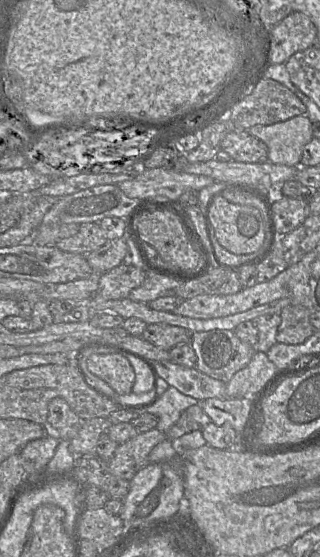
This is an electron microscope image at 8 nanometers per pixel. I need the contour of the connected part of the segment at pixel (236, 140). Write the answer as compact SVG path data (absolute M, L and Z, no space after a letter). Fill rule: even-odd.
M230 131L221 142L221 150L227 152L231 159L237 162L258 163L268 161L266 144L248 131Z

